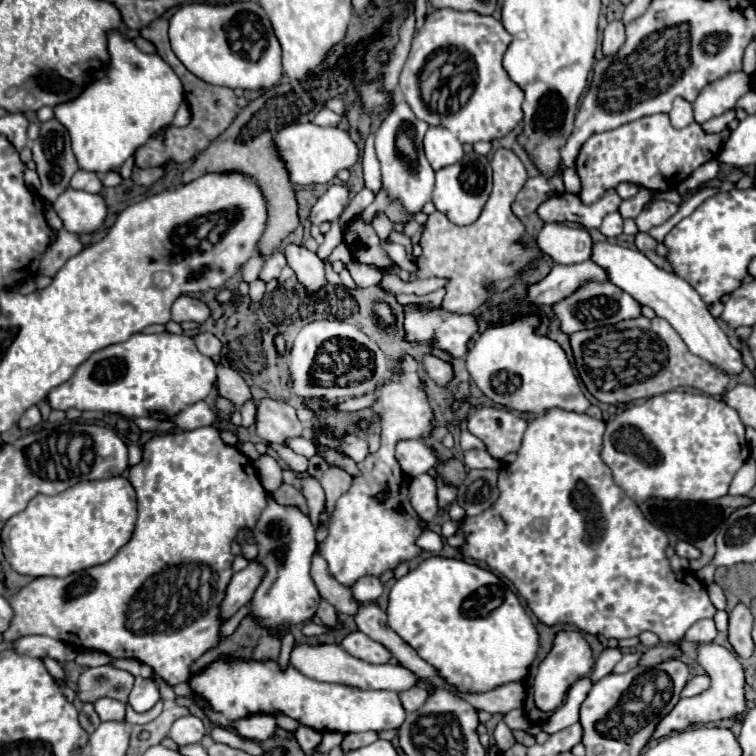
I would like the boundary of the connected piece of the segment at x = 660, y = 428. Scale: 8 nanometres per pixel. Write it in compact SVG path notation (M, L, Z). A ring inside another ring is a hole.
M671 390L641 404L635 404L607 422L603 434L601 458L611 468L615 482L637 502L649 496L665 500L715 500L727 494L735 472L751 456L745 440L745 426L739 414L723 400L705 394L687 394Z

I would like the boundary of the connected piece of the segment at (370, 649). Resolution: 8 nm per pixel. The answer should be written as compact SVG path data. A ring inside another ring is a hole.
M359 630L349 632L349 634L343 638L341 646L343 646L351 656L361 658L361 660L371 662L371 664L385 664L385 662L391 658L391 652L389 652L383 644L371 640L367 634L363 634L363 632L359 632Z

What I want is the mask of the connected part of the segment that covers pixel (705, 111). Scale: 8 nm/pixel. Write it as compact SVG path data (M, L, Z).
M733 72L725 78L709 84L693 102L695 122L707 122L709 118L721 116L725 110L733 108L733 104L749 92L749 76L745 72Z

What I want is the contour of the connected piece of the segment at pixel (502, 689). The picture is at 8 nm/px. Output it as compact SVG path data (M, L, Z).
M513 682L513 684L499 686L491 692L485 692L485 694L459 694L459 696L465 698L477 710L485 710L489 714L503 716L513 708L523 708L527 692L525 692L523 684Z

